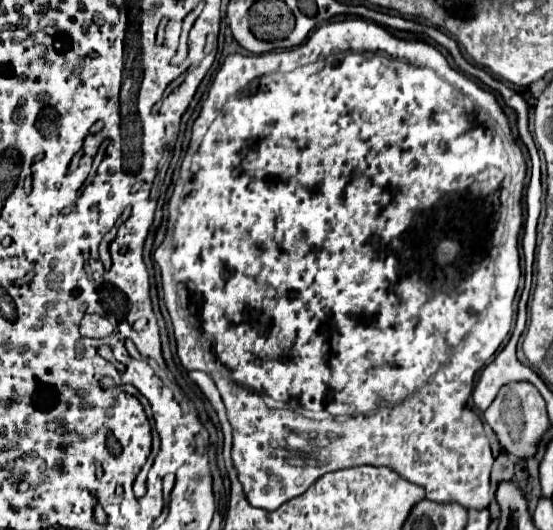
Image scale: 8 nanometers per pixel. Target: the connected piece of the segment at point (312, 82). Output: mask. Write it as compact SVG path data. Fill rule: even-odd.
M349 19L349 21L345 21L345 23L341 23L341 29L339 29L339 27L337 27L337 29L335 29L335 31L333 31L333 35L331 35L331 33L329 33L329 37L327 37L327 35L325 35L325 41L323 41L323 39L319 39L319 35L317 35L317 31L315 31L315 33L313 33L313 35L311 35L311 39L307 39L307 41L305 41L305 43L303 43L303 45L299 45L299 47L291 47L291 49L275 49L275 51L271 51L271 52L267 52L267 53L265 53L265 54L262 54L262 55L261 55L261 57L259 57L259 55L239 55L239 53L235 53L235 55L229 55L229 59L225 59L225 61L223 61L223 65L221 65L221 69L219 69L219 73L217 73L217 75L215 75L215 79L213 79L213 82L212 82L212 83L211 83L211 87L210 87L210 89L209 89L209 91L208 91L208 95L207 95L207 98L206 98L206 101L204 101L204 102L203 102L203 103L202 103L202 109L201 109L201 115L199 115L199 116L198 116L198 118L197 118L197 119L196 119L196 120L195 120L195 122L194 122L194 124L193 124L193 127L192 127L192 136L191 136L191 140L190 140L190 143L189 143L189 147L188 147L188 149L187 149L187 153L186 153L186 154L185 154L185 156L184 156L184 158L183 158L183 161L182 161L182 164L181 164L181 167L180 167L180 170L179 170L179 176L178 176L178 179L177 179L177 180L176 180L176 182L175 182L175 183L174 183L174 186L173 186L173 193L172 193L172 196L171 196L171 197L170 197L170 199L169 199L169 200L168 200L168 203L167 203L167 206L166 206L166 207L167 207L167 211L168 211L168 224L167 224L167 225L168 225L168 228L167 228L167 232L166 232L166 236L165 236L165 239L164 239L164 241L163 241L163 242L162 242L162 243L161 243L161 245L160 245L160 246L159 246L159 247L158 247L158 248L156 248L156 249L155 249L155 250L154 250L154 252L153 252L153 259L154 259L154 261L155 261L155 262L156 262L156 265L157 265L157 266L158 266L158 268L159 268L159 270L160 270L160 275L161 275L161 280L162 280L162 287L163 287L163 292L164 292L164 300L165 300L165 305L167 305L167 309L169 309L169 315L170 315L170 318L171 318L171 322L172 322L172 325L173 325L173 331L174 331L174 338L175 338L175 341L176 341L176 345L177 345L177 355L179 355L179 359L181 359L181 363L183 363L183 367L185 367L185 369L187 369L187 371L193 371L193 369L201 369L201 371L207 371L207 373L209 373L209 375L211 375L211 377L213 377L213 381L215 381L215 383L217 383L217 387L219 387L219 393L221 393L221 397L223 397L223 403L225 403L225 407L227 407L227 417L229 417L229 423L231 423L231 427L233 427L233 453L231 453L231 455L233 455L233 463L235 463L235 467L237 467L237 473L239 473L239 481L241 481L241 485L243 485L243 489L245 489L245 495L247 495L247 501L249 501L249 503L251 503L251 505L253 505L253 507L261 507L261 509L267 509L267 511L275 511L275 509L279 509L279 507L281 507L281 505L283 505L283 503L287 503L287 501L289 501L289 499L293 499L293 497L297 497L297 495L301 495L301 493L305 493L305 491L307 491L307 489L309 489L309 487L311 487L311 485L313 485L313 483L315 483L315 481L317 481L317 479L319 479L319 477L321 477L321 475L325 475L325 473L329 473L329 471L339 471L339 469L347 469L347 467L357 467L357 465L375 465L375 467L391 467L391 469L395 469L395 471L397 471L397 473L399 473L399 475L403 475L403 477L405 477L405 479L409 479L409 481L411 481L411 483L417 483L417 485L421 485L421 487L423 487L423 489L425 489L425 493L427 493L427 499L429 499L429 501L435 501L435 503L461 503L461 505L463 505L463 507L465 507L465 509L477 509L477 511L481 511L481 509L487 509L487 507L489 507L489 503L491 503L491 501L493 501L493 497L491 497L491 485L489 485L489 475L491 475L491 465L493 465L493 455L491 455L491 447L489 447L489 441L487 441L487 437L485 437L485 431L483 431L483 423L481 423L481 419L479 419L479 415L475 415L475 411L473 411L473 409L471 409L471 407L469 407L469 399L471 399L471 393L473 393L473 383L475 383L475 375L477 375L477 373L479 373L479 369L483 369L483 367L485 367L485 365L487 365L487 363L491 363L491 359L493 359L493 355L495 355L495 351L497 351L497 349L499 349L499 345L501 345L501 343L503 343L503 341L505 341L505 337L507 337L507 333L509 333L509 331L511 331L511 319L513 319L513 299L515 299L515 293L517 293L517 287L519 287L519 277L521 277L521 269L519 269L519 249L517 249L517 235L519 235L519 231L521 231L521 225L523 225L523 219L521 219L521 191L523 191L523 179L525 179L525 161L523 161L523 155L521 155L521 151L519 151L519 147L517 147L517 145L515 145L515 141L513 141L513 137L511 137L511 129L509 129L509 123L507 123L507 117L505 117L505 113L503 113L503 109L501 109L501 107L499 107L499 103L497 103L497 99L495 99L495 95L493 95L493 93L489 93L489 91L485 91L485 89L481 89L481 87L479 87L479 85L477 85L477 83L473 83L473 81L471 81L471 79L469 79L469 77L467 77L467 75L463 75L463 73L461 73L461 71L457 71L457 69L453 69L453 67L451 67L451 65L449 65L449 63L447 63L447 59L445 59L445 57L443 57L443 55L441 55L441 53L439 53L439 51L437 51L437 49L435 49L435 47L431 47L431 45L429 45L429 43L425 43L425 41L417 41L417 39L409 39L409 41L405 41L405 39L397 39L397 37L395 37L395 35L391 35L391 33L389 33L389 31L387 31L387 29L385 29L385 27L381 27L381 25L377 25L377 23L371 23L371 21L365 21L365 19ZM397 139L405 139L405 141L409 141L409 147L405 147L405 153L409 153L409 155L397 155ZM449 193L468 193L468 195L469 195L469 194L470 194L470 195L469 195L469 196L472 196L472 197L469 197L469 198L473 198L473 199L471 199L471 200L473 200L473 201L472 201L472 202L473 202L473 203L475 203L475 205L477 205L477 209L478 209L478 213L479 213L479 212L486 212L486 213L485 213L485 214L486 214L486 215L489 215L489 217L488 217L488 218L489 218L489 219L488 219L488 221L487 221L487 222L486 222L486 225L485 225L485 223L483 223L483 227L481 227L481 225L477 225L477 223L475 223L475 221L473 221L473 225L469 225L469 213L467 213L467 207L461 207L461 209L457 209L457 207L443 207L443 205L441 205L441 203L449 203ZM461 231L465 231L465 239L469 239L469 243L457 243L457 247L451 247L451 249L449 249L449 239L457 239L457 241L459 241L459 239L461 239ZM325 449L327 449L327 453L321 453L321 457L317 457L317 459L315 459L315 457L311 457L311 455L313 455L313 451L325 451Z

